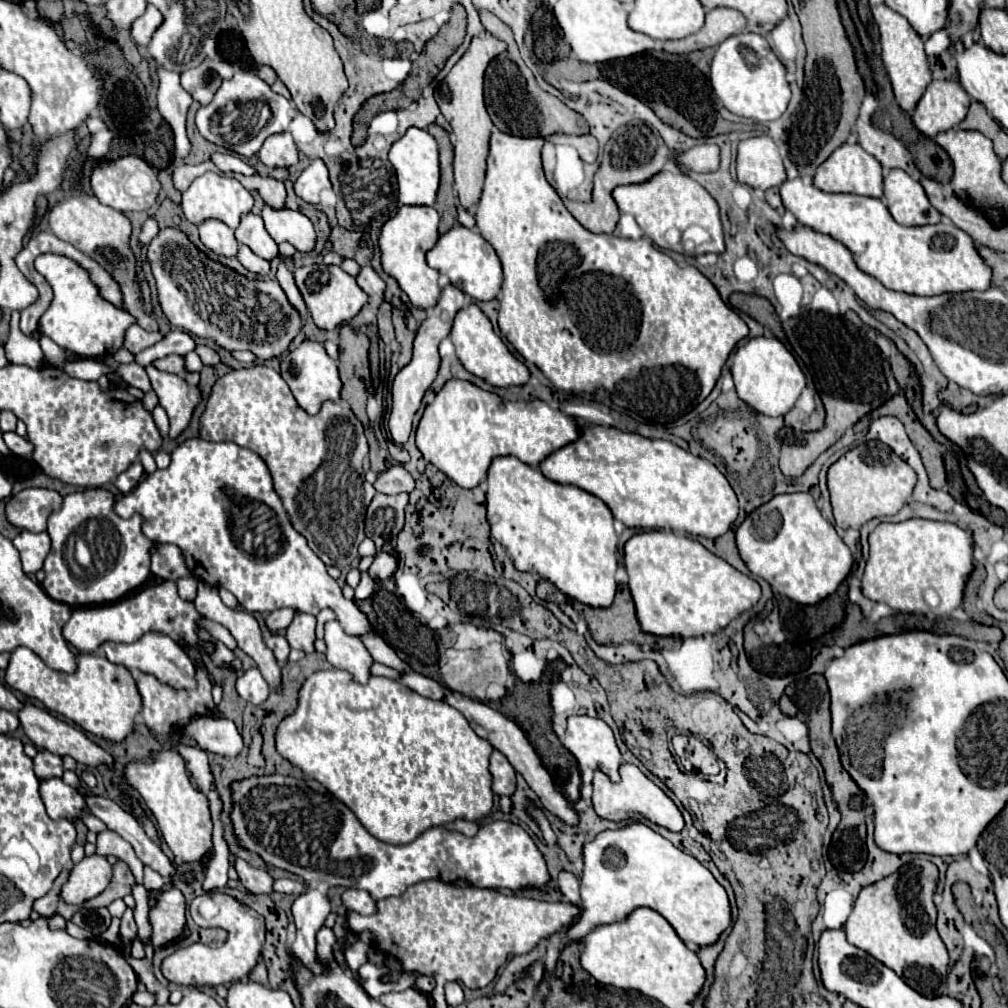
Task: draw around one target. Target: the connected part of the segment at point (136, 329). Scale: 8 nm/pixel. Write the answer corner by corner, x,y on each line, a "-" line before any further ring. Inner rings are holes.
131,325
125,333
123,346
135,354
145,350
145,347
155,345
157,339
163,339
163,335
161,333
149,333
149,331
141,329
139,325

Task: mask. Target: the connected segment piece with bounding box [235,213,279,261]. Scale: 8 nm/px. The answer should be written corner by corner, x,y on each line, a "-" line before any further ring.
245,213
241,217
241,225
235,229
235,237
239,243
245,243
251,247
253,253
261,255
263,259
273,259
279,255
277,251
277,243
273,241
273,237
267,233
263,219
259,215
253,213

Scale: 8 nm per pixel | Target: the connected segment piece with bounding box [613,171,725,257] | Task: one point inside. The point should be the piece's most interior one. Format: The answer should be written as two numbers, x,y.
670,203

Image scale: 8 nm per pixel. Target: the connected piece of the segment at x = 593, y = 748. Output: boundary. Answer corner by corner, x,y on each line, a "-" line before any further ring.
573,715
567,719
567,731
565,731
565,739
563,745
575,755
575,759
579,761
581,767
589,767
581,771
582,782
591,784
595,769
605,771
605,775
609,775
613,781
619,779
619,765
621,765
621,753
617,749
615,737
611,727
599,719
599,717
587,717
587,715

